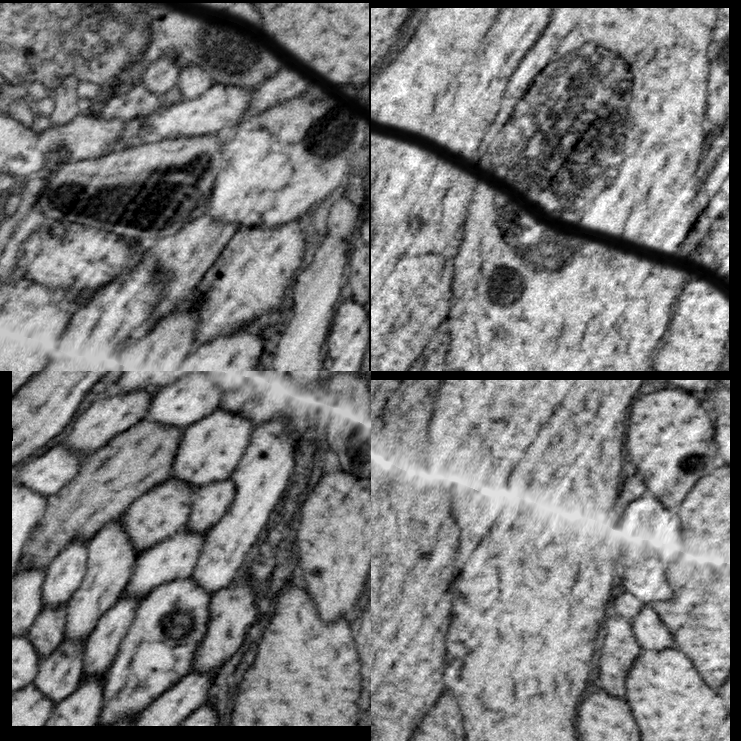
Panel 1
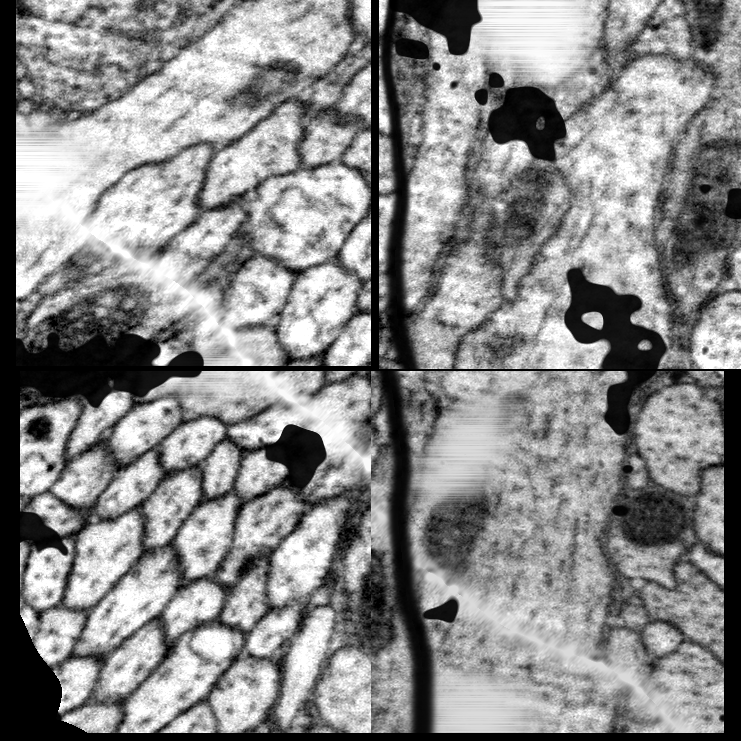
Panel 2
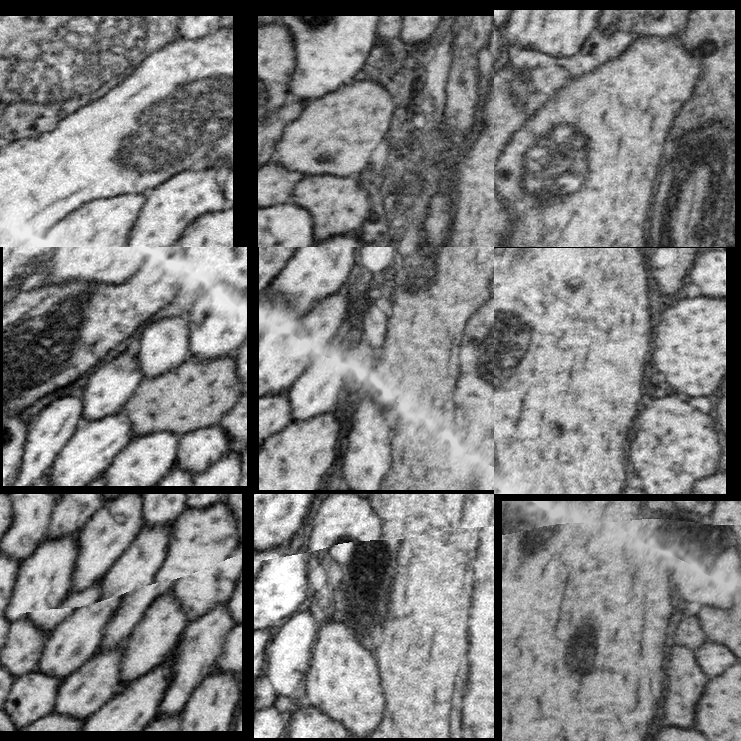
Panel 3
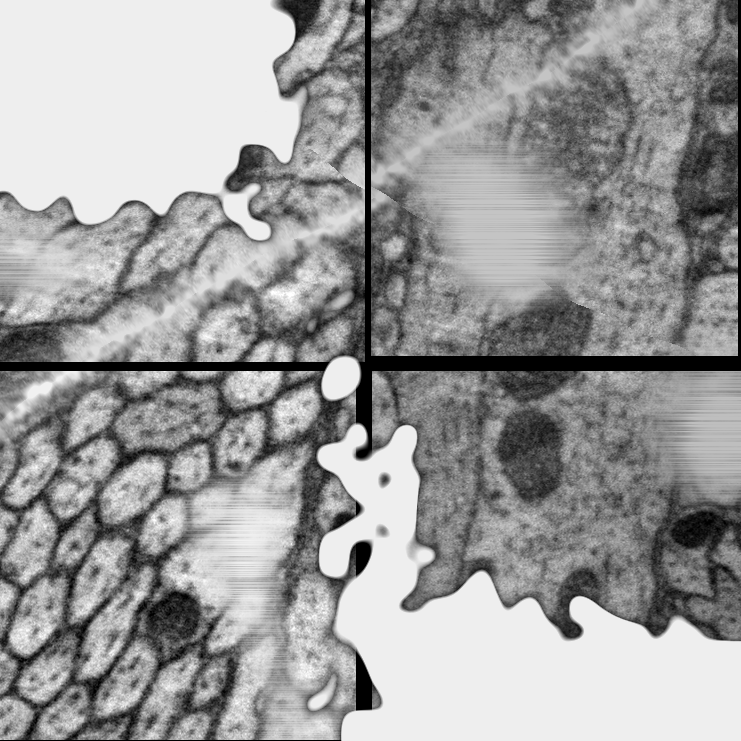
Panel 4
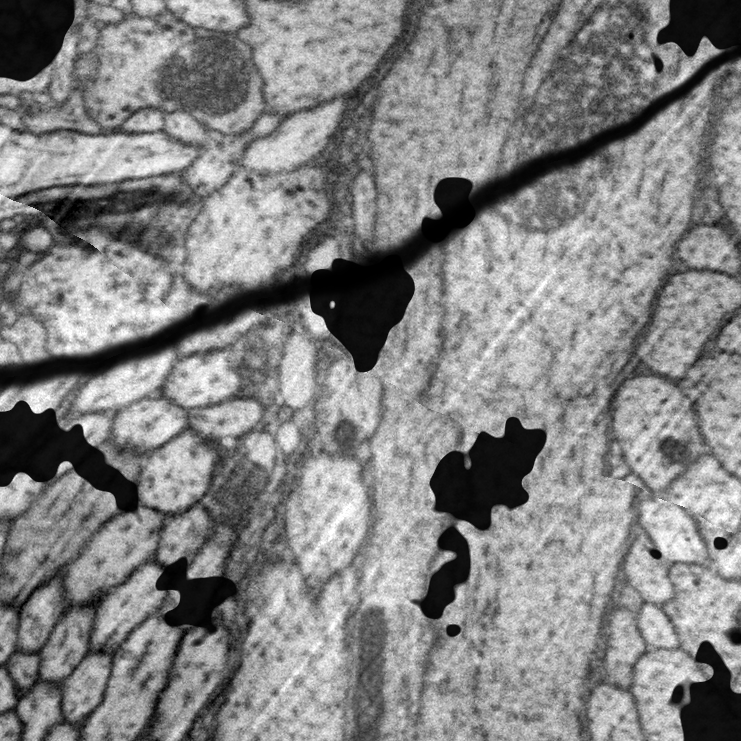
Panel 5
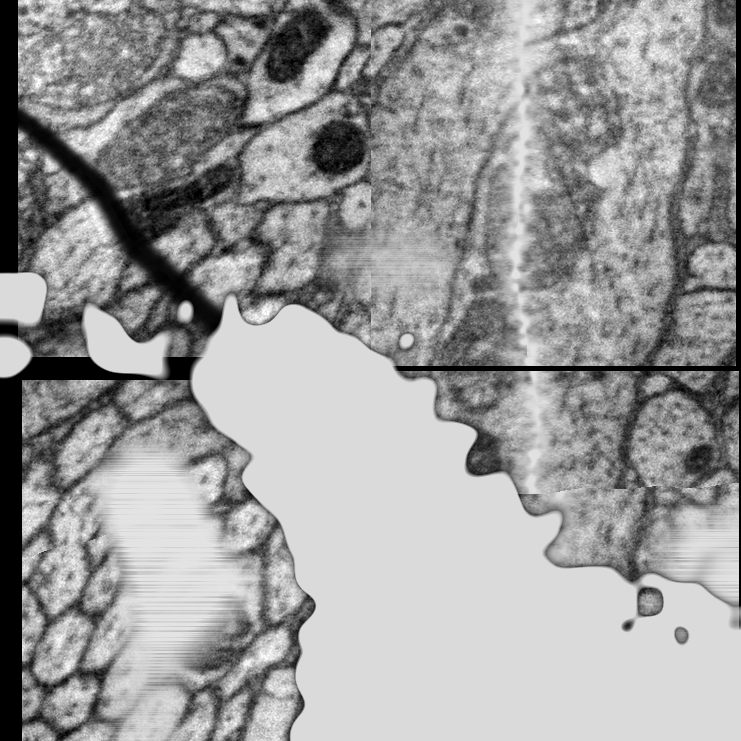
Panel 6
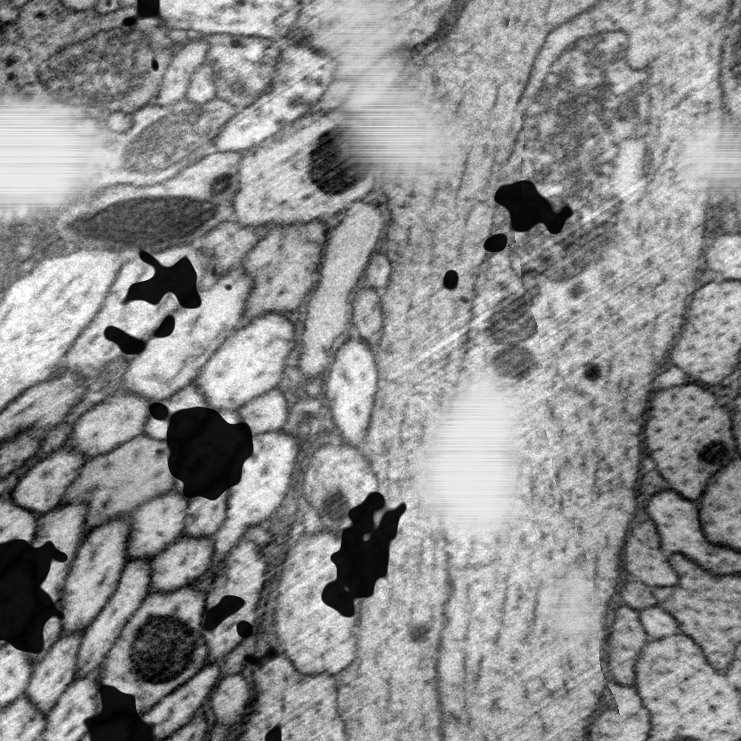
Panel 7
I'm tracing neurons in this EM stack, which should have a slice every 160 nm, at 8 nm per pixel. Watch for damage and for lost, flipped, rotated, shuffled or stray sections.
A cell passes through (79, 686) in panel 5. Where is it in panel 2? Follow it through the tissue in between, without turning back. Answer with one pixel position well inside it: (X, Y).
(221, 467)

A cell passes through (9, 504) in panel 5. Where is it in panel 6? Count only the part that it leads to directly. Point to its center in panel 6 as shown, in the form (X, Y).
(87, 446)

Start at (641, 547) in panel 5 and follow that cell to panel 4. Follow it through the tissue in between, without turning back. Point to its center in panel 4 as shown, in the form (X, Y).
(684, 549)

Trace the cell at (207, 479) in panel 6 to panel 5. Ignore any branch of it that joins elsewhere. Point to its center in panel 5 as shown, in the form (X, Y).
(131, 540)

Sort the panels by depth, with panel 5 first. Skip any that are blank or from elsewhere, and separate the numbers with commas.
5, 1, 7, 6, 4, 3, 2

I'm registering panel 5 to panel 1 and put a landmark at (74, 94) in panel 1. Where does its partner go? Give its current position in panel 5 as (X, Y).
(64, 117)

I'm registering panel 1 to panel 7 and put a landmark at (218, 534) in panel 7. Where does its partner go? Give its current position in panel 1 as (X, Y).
(238, 502)

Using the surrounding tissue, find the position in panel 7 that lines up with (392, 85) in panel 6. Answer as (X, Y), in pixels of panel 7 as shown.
(424, 85)

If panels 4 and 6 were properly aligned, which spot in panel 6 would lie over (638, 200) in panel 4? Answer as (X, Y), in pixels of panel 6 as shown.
(617, 221)

